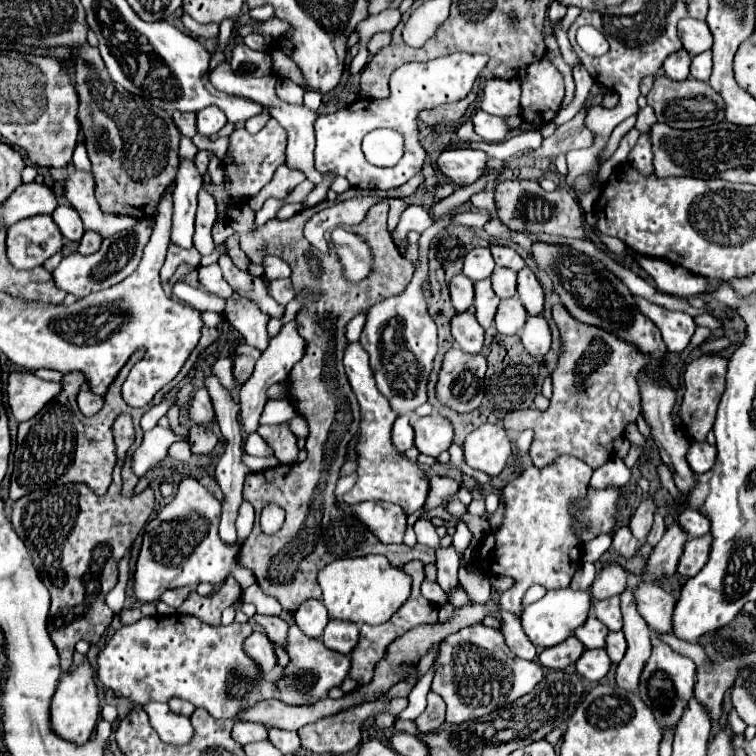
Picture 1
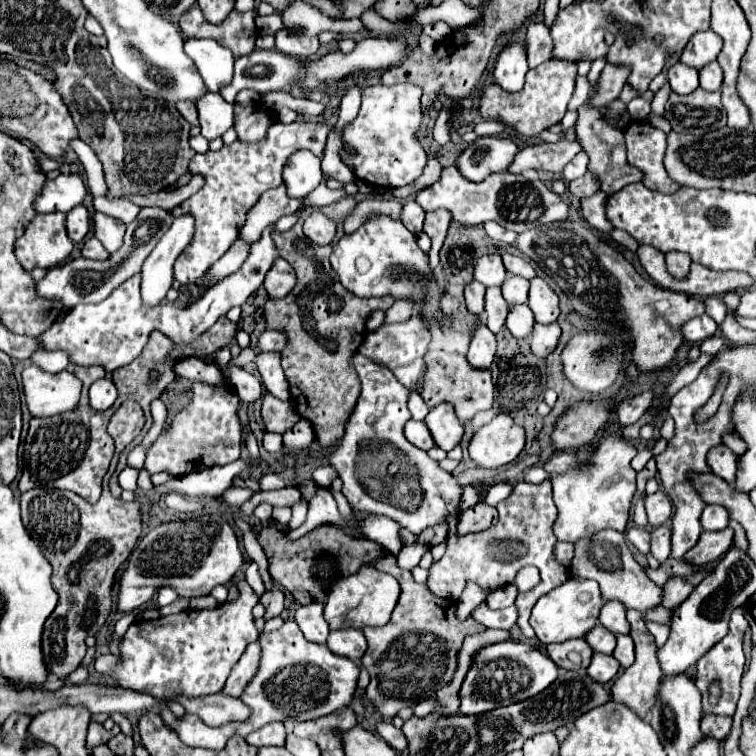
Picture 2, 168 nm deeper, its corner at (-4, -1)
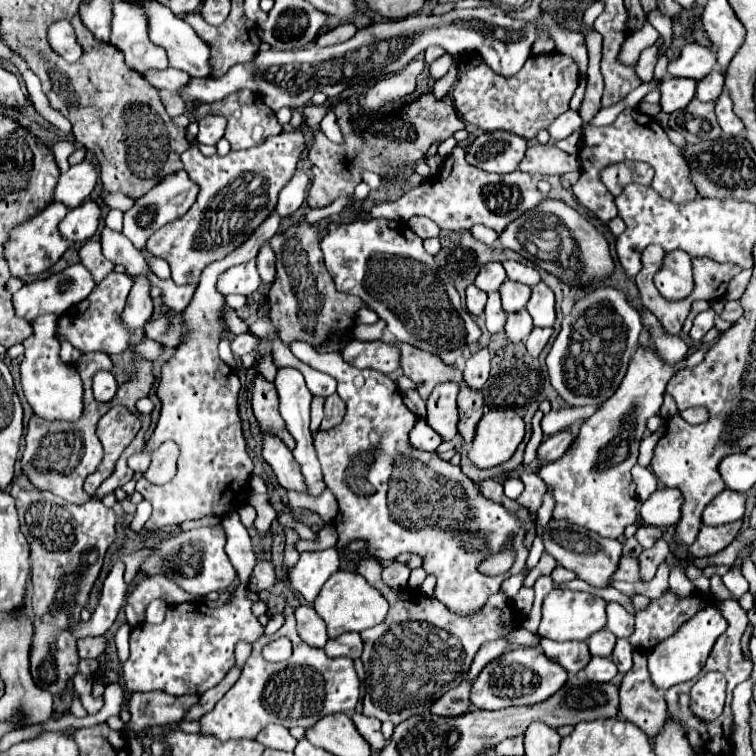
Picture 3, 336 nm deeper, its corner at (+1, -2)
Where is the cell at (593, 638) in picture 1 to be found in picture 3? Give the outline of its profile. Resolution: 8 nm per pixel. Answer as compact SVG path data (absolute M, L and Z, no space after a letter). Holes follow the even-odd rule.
M606 628L588 638L588 648L592 656L610 656L614 650L614 644L616 644L616 636Z

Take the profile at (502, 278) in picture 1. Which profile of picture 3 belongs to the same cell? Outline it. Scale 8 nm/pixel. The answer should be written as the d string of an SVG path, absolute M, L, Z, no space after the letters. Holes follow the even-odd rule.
M506 280L500 286L500 296L502 296L502 308L506 312L518 312L518 310L522 310L528 304L530 288L526 284Z

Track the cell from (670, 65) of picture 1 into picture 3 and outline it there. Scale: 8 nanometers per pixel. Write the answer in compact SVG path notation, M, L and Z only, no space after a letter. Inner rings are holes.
M670 76L666 80L662 80L660 84L660 106L662 112L674 112L684 108L696 94L696 82L690 78L678 78L678 76Z

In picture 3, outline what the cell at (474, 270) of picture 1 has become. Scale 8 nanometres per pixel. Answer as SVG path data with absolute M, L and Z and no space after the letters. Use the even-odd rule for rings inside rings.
M488 262L486 266L482 266L482 270L478 272L474 286L478 286L484 292L494 292L502 286L502 282L506 280L506 270L500 262Z

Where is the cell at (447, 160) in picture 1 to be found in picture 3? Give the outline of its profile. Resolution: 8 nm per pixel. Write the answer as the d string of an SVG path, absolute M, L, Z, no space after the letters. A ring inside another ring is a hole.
M510 132L480 134L466 150L466 162L486 172L514 172L524 158L528 142Z

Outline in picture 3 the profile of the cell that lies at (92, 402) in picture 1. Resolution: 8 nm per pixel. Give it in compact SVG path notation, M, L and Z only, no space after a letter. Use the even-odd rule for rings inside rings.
M96 372L94 374L92 390L94 390L94 398L98 402L102 402L102 404L110 402L114 398L114 394L116 394L116 388L118 388L118 384L116 384L116 380L114 380L114 376L110 372Z

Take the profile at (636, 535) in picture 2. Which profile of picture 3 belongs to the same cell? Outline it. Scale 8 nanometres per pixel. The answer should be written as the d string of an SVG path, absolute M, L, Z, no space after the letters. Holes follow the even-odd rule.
M640 526L636 530L636 540L642 548L652 548L660 536L662 536L662 528L656 526Z

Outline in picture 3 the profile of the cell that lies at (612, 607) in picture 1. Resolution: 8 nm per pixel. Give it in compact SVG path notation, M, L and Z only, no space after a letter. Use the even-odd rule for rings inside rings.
M608 602L606 614L608 614L606 628L612 634L616 634L616 638L630 638L630 634L634 632L634 616L628 614L618 602Z

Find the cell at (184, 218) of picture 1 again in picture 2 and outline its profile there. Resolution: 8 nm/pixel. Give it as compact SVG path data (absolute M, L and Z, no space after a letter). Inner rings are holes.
M191 215L177 217L171 229L161 237L157 247L145 259L141 269L141 299L143 305L155 307L165 299L173 281L173 261L191 241Z

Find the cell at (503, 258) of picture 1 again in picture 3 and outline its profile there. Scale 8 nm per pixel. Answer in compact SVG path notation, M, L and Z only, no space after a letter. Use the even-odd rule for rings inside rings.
M504 260L502 266L506 268L508 278L514 280L514 282L522 282L526 286L534 286L534 284L540 282L540 274L532 266L526 266L526 264L520 264L520 262L514 262L514 260Z

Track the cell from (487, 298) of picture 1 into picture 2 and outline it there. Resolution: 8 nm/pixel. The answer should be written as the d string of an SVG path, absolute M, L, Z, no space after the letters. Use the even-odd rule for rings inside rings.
M499 287L487 289L487 295L485 295L485 311L487 311L487 327L493 333L499 333L501 327L505 325L507 313L509 313L509 305L503 299Z

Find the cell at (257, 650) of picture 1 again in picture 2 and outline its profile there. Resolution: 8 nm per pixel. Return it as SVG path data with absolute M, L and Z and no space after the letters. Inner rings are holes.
M255 641L251 645L247 645L245 653L233 667L229 679L223 687L223 693L229 697L239 697L239 693L243 693L243 687L247 685L247 681L251 681L257 667L259 667L259 643Z

